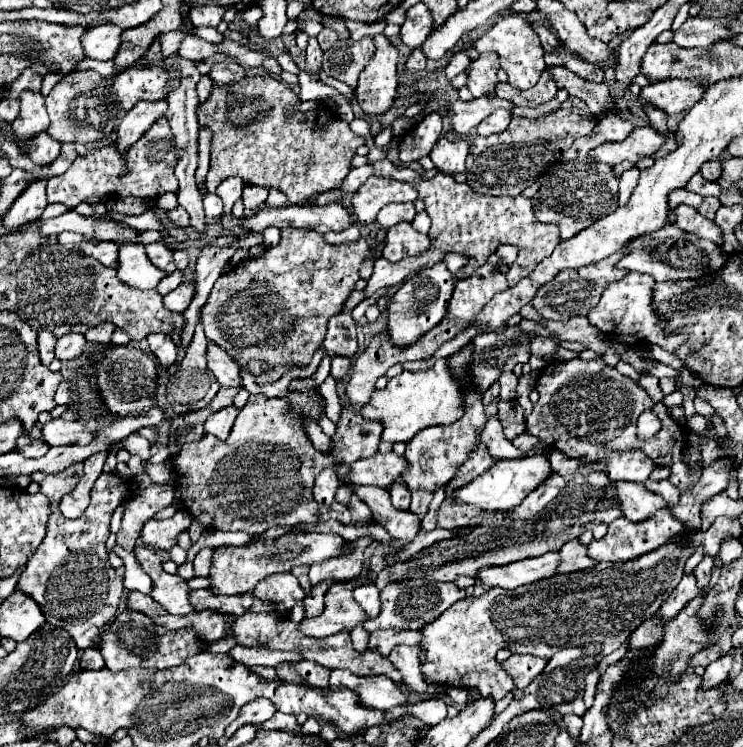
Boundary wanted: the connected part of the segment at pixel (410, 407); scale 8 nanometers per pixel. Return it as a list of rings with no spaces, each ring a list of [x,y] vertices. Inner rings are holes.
[[[438,359],[436,365],[428,371],[420,371],[420,373],[410,373],[410,371],[402,371],[398,377],[392,377],[388,381],[388,385],[384,389],[376,389],[370,397],[370,401],[366,405],[362,405],[360,415],[372,421],[382,423],[384,431],[382,431],[382,441],[410,441],[420,429],[430,427],[430,425],[450,425],[456,421],[456,417],[462,415],[462,393],[460,393],[460,385],[450,377],[448,367],[446,367],[446,359]]]

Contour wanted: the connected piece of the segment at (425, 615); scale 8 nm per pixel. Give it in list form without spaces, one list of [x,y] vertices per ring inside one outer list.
[[[404,579],[404,581],[390,581],[380,593],[382,599],[382,611],[376,619],[368,619],[364,623],[366,631],[376,629],[422,629],[424,625],[432,623],[442,615],[450,605],[466,597],[462,589],[458,589],[454,583],[440,583],[440,581],[426,581],[426,579]]]

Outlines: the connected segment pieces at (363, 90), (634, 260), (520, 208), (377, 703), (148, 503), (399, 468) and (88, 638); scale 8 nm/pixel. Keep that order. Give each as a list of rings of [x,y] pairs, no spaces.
[[[374,35],[374,45],[376,51],[366,69],[360,73],[358,87],[354,89],[356,101],[364,113],[384,113],[398,97],[398,49],[386,35]]]
[[[664,225],[662,229],[654,233],[646,233],[636,237],[626,245],[628,255],[624,255],[616,267],[618,269],[630,269],[650,275],[654,281],[678,281],[678,279],[696,279],[702,275],[708,275],[712,271],[718,271],[726,255],[720,247],[716,247],[712,241],[694,237],[692,233],[686,233],[674,225]]]
[[[420,173],[414,177],[412,187],[418,191],[418,197],[426,203],[426,213],[432,219],[432,227],[428,231],[428,237],[432,239],[432,249],[418,257],[402,259],[400,263],[390,261],[376,261],[374,273],[368,279],[368,285],[364,291],[370,293],[370,297],[382,289],[396,283],[402,283],[408,273],[416,273],[420,267],[432,267],[438,263],[446,253],[456,251],[466,255],[470,261],[460,271],[460,277],[468,277],[474,273],[476,267],[486,263],[486,257],[502,243],[510,243],[518,247],[518,259],[508,267],[506,279],[508,285],[516,285],[522,277],[526,277],[544,257],[552,255],[554,247],[560,243],[558,227],[550,223],[540,223],[532,213],[530,199],[518,195],[518,197],[492,197],[492,195],[480,195],[474,189],[470,189],[466,183],[456,183],[454,177],[438,173],[434,179],[422,179]]]
[[[334,669],[330,673],[330,687],[334,687],[334,685],[346,685],[348,689],[354,689],[358,693],[358,697],[362,697],[362,701],[366,701],[366,705],[372,705],[376,709],[408,707],[408,703],[410,703],[408,693],[386,675],[358,677],[354,673]]]
[[[168,483],[162,485],[150,485],[148,489],[134,495],[134,499],[128,501],[124,515],[122,515],[122,527],[116,535],[116,545],[120,545],[126,551],[132,551],[138,541],[138,531],[160,509],[168,507],[174,499],[174,491],[168,487]]]
[[[376,453],[368,459],[360,459],[352,463],[352,471],[346,481],[358,485],[376,485],[386,489],[402,479],[406,467],[408,463],[404,461],[404,457],[398,457],[396,453],[386,453],[386,455]]]
[[[74,467],[56,475],[32,473],[30,477],[50,499],[52,515],[48,519],[48,533],[32,559],[26,563],[26,569],[22,571],[16,589],[30,595],[46,615],[46,623],[66,629],[80,649],[98,647],[102,625],[114,619],[124,591],[122,577],[118,577],[108,563],[108,553],[104,547],[108,539],[106,529],[110,525],[114,509],[132,497],[134,483],[120,479],[120,475],[116,473],[102,473],[92,487],[92,499],[82,517],[66,519],[60,513],[58,503],[82,479],[80,469]]]

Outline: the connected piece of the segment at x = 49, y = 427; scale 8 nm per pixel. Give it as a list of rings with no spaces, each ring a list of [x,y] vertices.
[[[60,417],[42,425],[42,439],[50,445],[68,445],[68,443],[90,443],[90,433],[80,421],[64,421]]]

